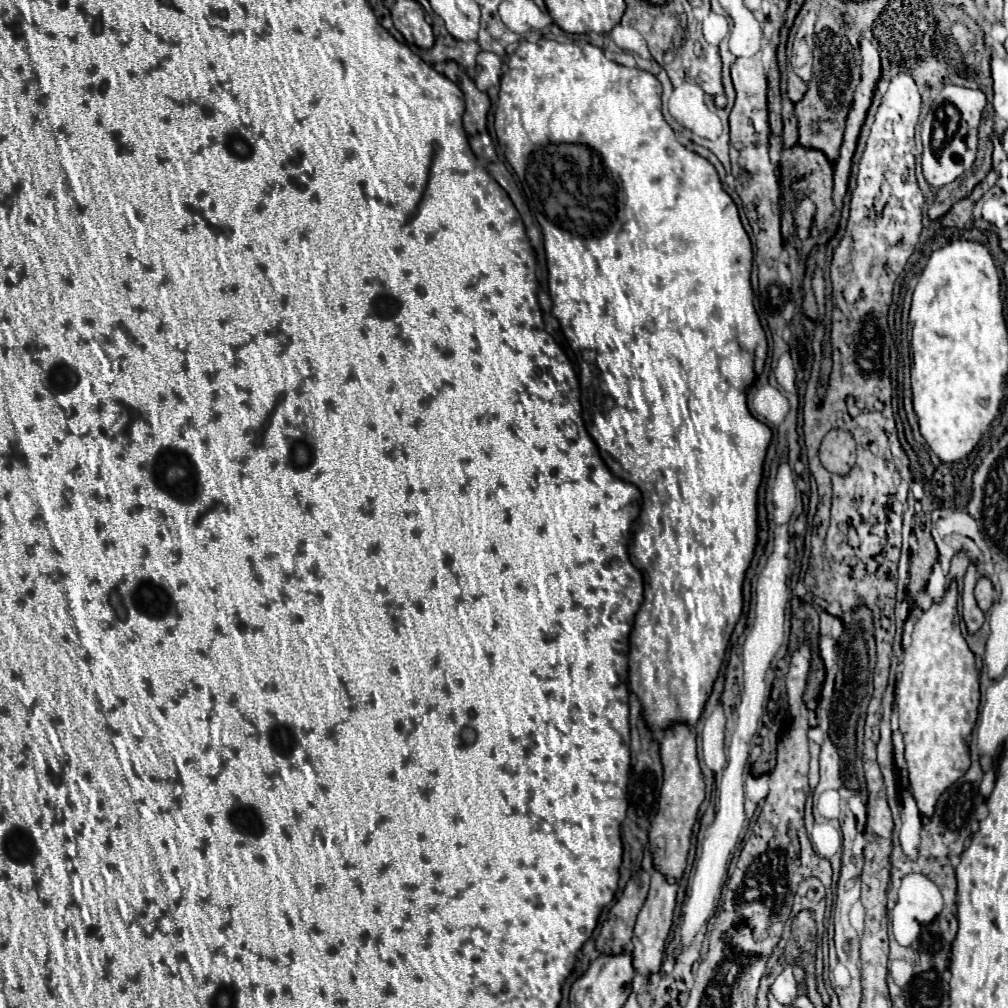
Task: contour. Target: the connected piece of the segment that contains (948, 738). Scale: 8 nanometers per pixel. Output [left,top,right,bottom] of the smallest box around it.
[896,580,980,816]

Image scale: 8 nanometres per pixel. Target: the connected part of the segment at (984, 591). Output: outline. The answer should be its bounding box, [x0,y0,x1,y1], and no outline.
[974,576,994,612]

